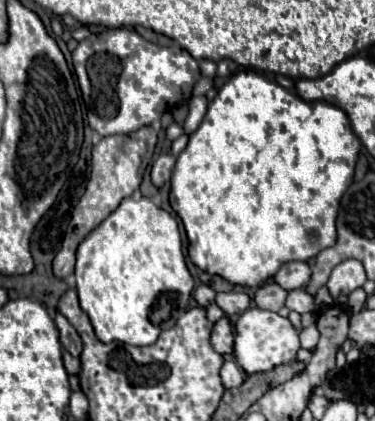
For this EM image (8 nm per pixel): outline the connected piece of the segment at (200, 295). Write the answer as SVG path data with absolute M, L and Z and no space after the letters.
M199 285L195 289L195 301L201 305L201 307L209 307L215 299L215 291L209 287L209 285Z

